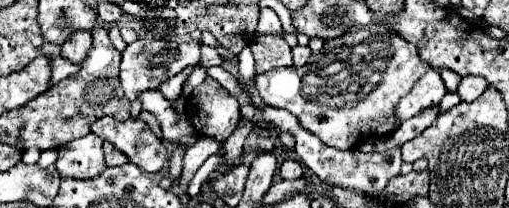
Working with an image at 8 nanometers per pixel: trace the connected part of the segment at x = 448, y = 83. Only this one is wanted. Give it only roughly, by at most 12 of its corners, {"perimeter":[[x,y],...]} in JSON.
{"perimeter":[[439,69],[445,87],[453,93],[461,77],[455,71]]}

